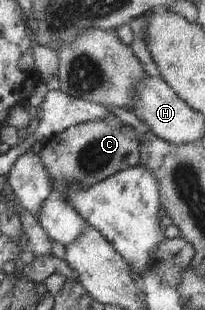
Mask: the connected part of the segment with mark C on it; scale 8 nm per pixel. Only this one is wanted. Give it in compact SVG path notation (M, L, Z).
M111 114L106 118L71 126L67 131L50 138L39 152L46 170L52 179L55 196L68 201L68 195L75 188L94 186L96 183L120 171L141 165L141 135L132 126L124 125L119 117Z

